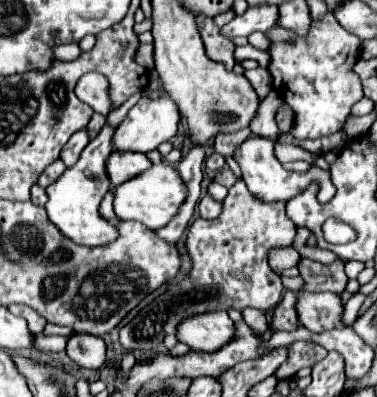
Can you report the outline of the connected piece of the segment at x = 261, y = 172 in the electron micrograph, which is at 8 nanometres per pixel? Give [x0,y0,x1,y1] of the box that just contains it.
[235,136,335,202]

